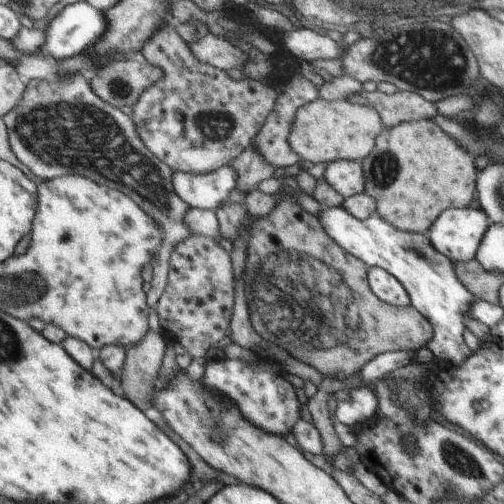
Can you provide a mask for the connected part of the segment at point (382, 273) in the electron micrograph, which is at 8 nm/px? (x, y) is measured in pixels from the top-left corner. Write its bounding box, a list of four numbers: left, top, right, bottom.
[367,267,411,308]

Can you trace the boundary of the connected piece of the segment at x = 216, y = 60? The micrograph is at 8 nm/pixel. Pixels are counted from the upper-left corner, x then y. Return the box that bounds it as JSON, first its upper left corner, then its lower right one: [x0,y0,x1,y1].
[189,33,248,71]

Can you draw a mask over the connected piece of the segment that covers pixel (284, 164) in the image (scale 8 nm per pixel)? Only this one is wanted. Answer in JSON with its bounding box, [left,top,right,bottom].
[255,74,319,169]

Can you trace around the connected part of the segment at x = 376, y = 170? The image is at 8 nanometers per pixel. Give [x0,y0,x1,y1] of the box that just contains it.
[360,119,478,235]

